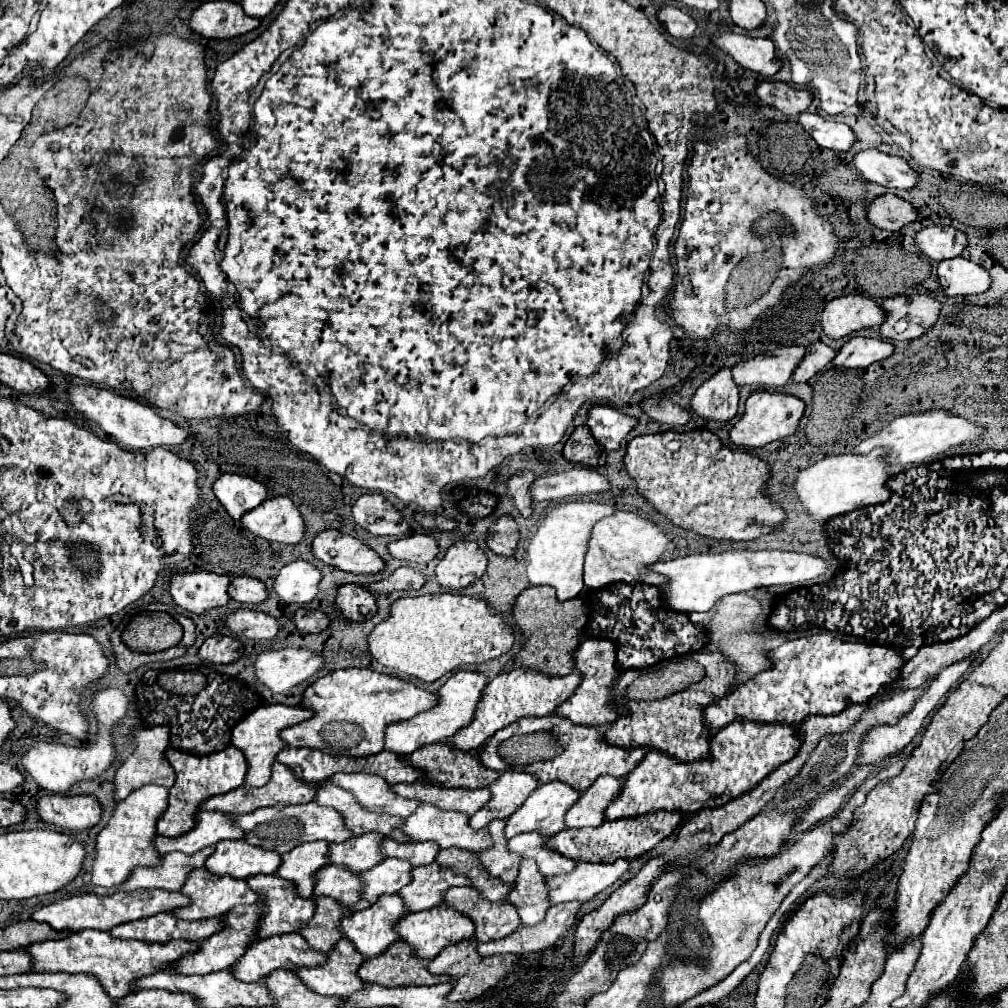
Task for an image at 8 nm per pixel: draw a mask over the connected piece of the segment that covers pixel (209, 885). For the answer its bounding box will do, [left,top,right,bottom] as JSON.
[172,868,258,920]

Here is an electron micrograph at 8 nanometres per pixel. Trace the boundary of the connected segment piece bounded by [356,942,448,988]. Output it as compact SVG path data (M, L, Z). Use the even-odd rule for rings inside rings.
M402 942L390 944L386 952L374 958L366 958L358 968L358 978L366 984L380 986L410 986L410 984L442 984L448 976L432 976L424 960L412 956L412 948Z

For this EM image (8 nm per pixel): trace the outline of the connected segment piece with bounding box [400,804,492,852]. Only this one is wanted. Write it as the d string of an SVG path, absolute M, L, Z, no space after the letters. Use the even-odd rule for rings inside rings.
M420 804L416 808L416 812L412 812L408 818L404 818L400 830L410 836L416 842L424 842L424 840L432 840L438 842L440 848L462 848L462 850L470 850L470 852L480 852L492 846L492 840L488 836L486 830L472 830L468 826L468 816L462 812L444 812L434 808L432 804Z

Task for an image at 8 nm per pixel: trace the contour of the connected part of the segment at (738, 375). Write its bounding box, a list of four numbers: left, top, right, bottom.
[732,346,804,386]

